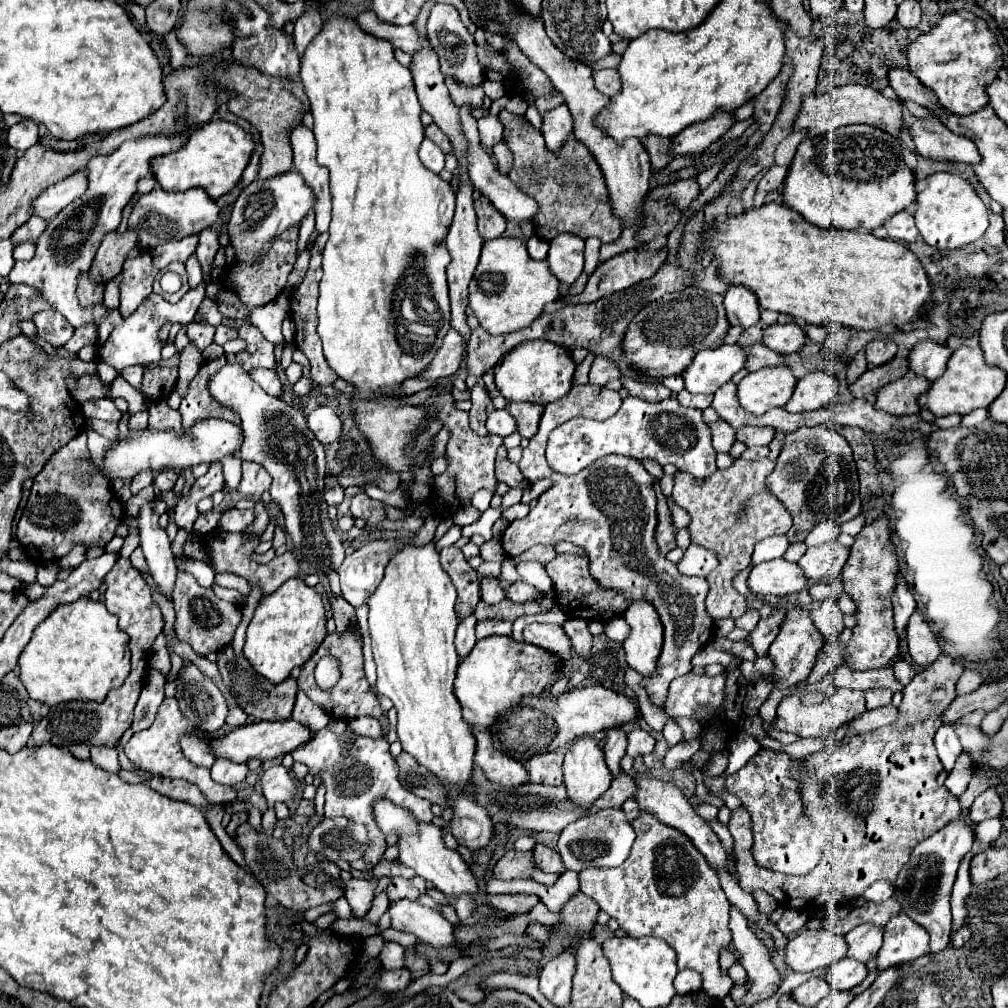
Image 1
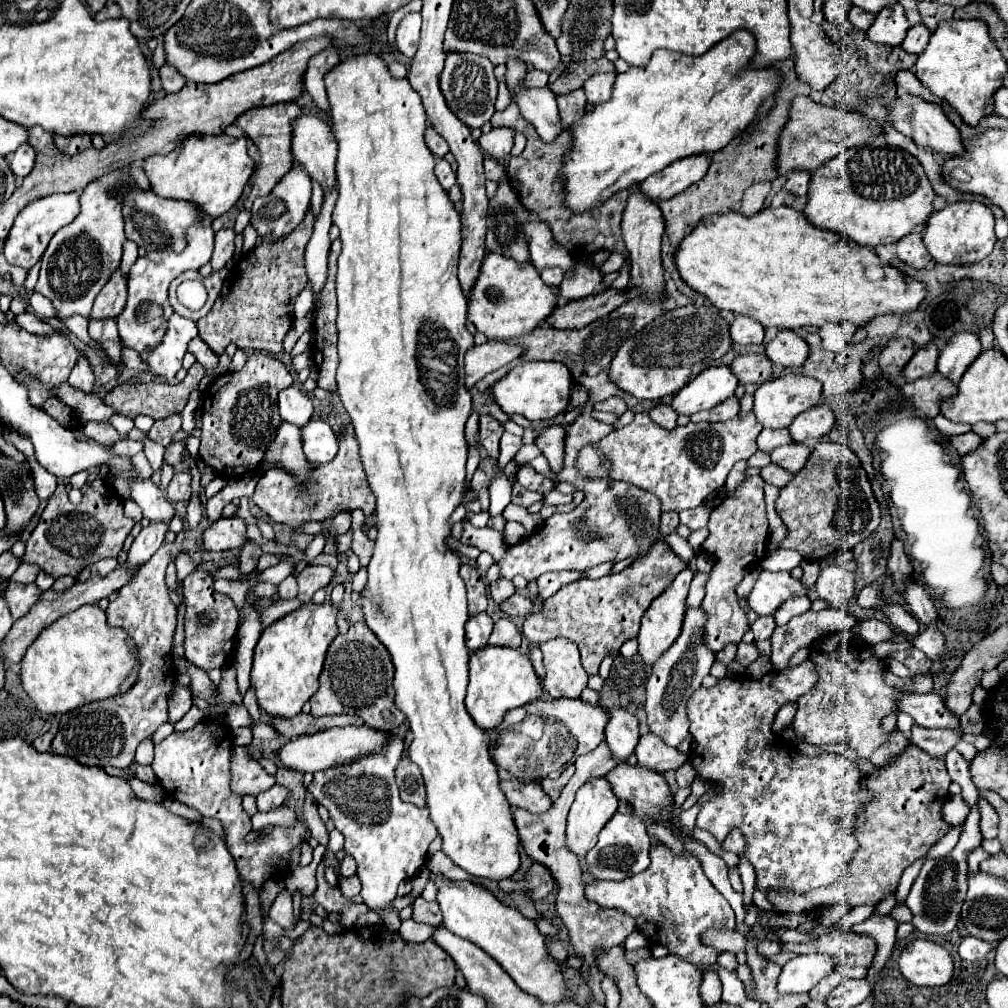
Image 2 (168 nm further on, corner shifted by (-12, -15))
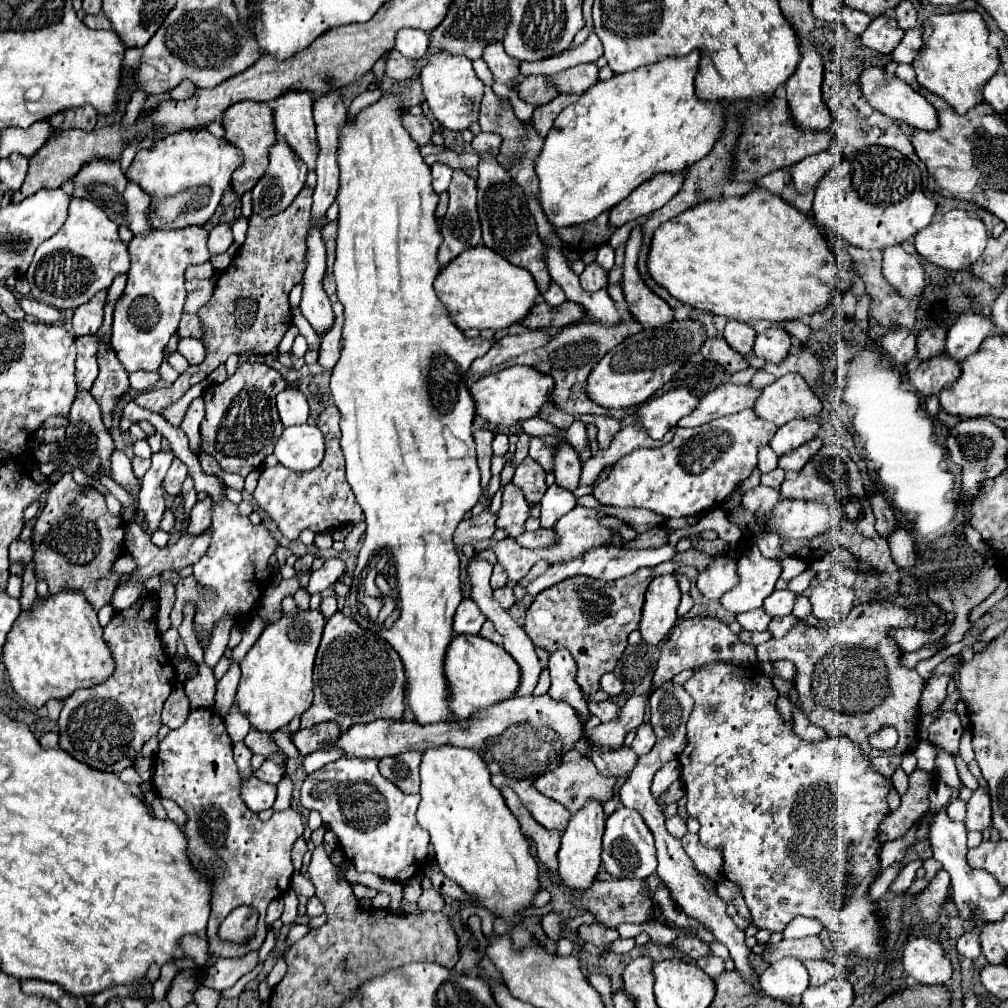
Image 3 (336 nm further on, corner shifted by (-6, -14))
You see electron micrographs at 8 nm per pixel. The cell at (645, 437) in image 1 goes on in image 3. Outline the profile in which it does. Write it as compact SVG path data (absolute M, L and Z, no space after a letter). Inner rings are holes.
M747 408L743 412L723 416L717 420L711 420L705 426L699 428L677 428L673 440L661 448L641 448L627 456L623 456L613 470L609 472L607 480L597 484L597 492L593 494L601 504L607 506L633 506L633 508L647 508L655 514L661 514L665 518L685 518L685 516L697 516L701 512L707 512L711 508L717 508L725 502L725 498L741 484L745 478L751 476L751 472L757 468L757 452L761 446L767 446L769 440L775 436L777 426L773 422L761 420L753 408ZM679 452L685 454L685 466L679 464Z

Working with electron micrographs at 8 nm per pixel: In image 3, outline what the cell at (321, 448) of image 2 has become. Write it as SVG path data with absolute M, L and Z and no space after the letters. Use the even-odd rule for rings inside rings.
M313 424L289 426L277 440L273 454L285 468L307 472L321 464L325 454L325 440L321 430Z

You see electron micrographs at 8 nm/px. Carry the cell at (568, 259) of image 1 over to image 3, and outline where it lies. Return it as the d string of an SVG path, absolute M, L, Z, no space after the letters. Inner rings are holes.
M597 262L585 266L585 270L581 272L579 278L581 278L583 290L587 290L587 292L597 292L597 290L609 286L609 272L603 270Z

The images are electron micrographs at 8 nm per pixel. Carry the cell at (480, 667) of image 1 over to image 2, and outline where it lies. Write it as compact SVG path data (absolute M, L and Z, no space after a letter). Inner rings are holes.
M487 645L483 651L471 653L465 707L473 717L475 725L481 727L483 731L495 729L497 725L501 725L507 711L523 707L525 703L531 703L541 695L543 695L541 677L537 677L537 673L533 671L529 657L519 653L517 649Z

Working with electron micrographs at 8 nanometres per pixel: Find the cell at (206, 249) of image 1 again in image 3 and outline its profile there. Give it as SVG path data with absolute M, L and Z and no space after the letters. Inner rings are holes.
M217 224L211 232L209 232L209 252L211 254L221 254L225 252L233 242L233 234L231 234L231 226L229 224Z

